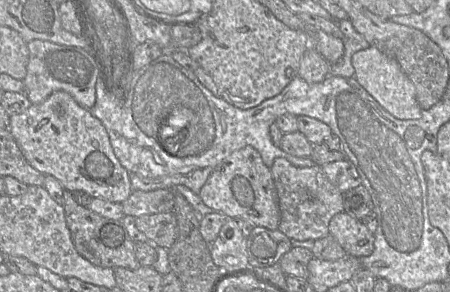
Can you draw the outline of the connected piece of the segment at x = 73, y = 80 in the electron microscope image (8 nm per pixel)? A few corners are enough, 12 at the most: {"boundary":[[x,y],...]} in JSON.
{"boundary":[[28,43],[23,82],[31,104],[56,91],[83,108],[96,102],[90,52]]}

